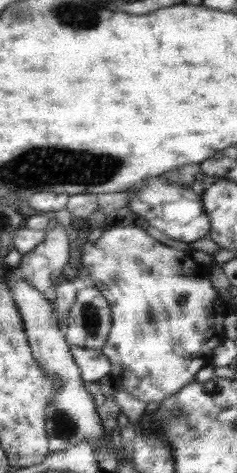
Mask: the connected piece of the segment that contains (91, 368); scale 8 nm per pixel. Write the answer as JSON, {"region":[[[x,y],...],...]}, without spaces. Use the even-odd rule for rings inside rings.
{"region":[[[74,346],[70,348],[74,362],[80,368],[80,376],[86,383],[98,381],[109,375],[111,363],[102,353],[100,348],[86,348]]]}

